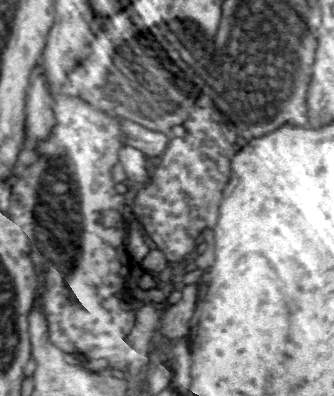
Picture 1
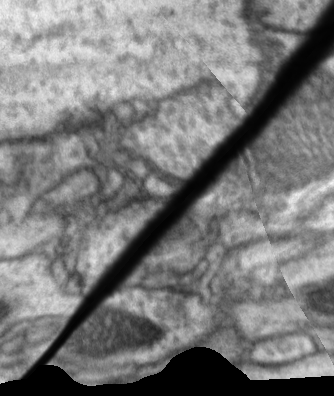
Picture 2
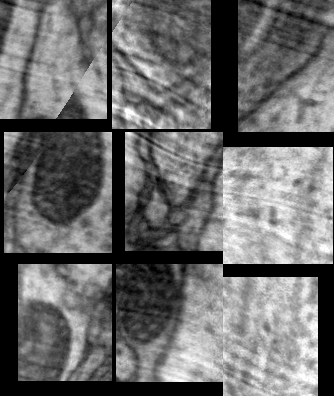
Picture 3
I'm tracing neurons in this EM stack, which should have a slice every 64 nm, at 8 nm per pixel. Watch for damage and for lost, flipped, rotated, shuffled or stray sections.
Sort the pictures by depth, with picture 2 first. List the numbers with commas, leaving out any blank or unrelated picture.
2, 1, 3

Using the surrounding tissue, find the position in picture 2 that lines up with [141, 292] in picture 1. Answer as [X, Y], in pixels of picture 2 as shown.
[108, 188]

